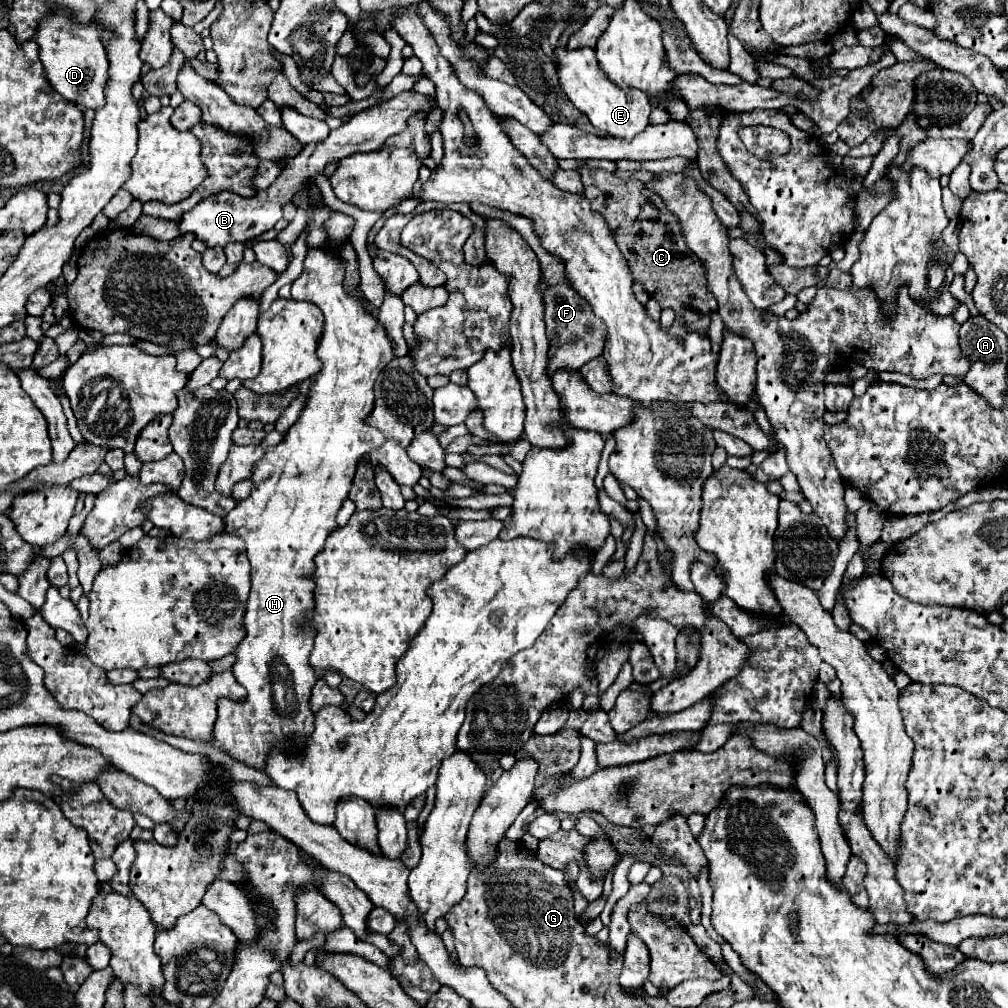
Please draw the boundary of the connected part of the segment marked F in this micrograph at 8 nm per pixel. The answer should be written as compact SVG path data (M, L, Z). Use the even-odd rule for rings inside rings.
M566 284L550 286L548 292L544 294L546 302L546 334L550 340L550 350L548 350L548 366L546 374L552 376L558 370L580 370L580 366L596 356L602 354L604 350L604 326L600 320L594 318L594 312L590 304L572 288Z

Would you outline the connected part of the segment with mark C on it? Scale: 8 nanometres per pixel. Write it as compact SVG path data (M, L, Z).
M582 168L580 174L584 182L584 196L590 200L592 210L600 212L608 222L632 276L648 290L650 298L658 300L662 310L672 308L674 314L684 320L688 332L708 336L718 302L708 290L704 264L684 242L676 214L670 212L664 200L640 180L620 180L612 172L588 168Z

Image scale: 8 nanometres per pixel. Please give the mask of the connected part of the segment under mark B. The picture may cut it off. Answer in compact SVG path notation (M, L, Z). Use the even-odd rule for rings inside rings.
M406 90L386 102L380 102L372 108L352 114L350 120L344 122L338 130L330 130L330 136L326 140L316 142L316 144L306 144L302 152L294 156L292 162L286 164L286 168L282 170L282 174L270 188L256 192L252 198L244 198L236 192L218 192L202 200L200 204L196 204L190 212L186 212L180 218L180 234L192 232L200 240L204 240L208 246L222 246L222 248L228 242L246 242L250 238L260 236L262 232L274 228L274 224L282 218L282 206L292 202L294 194L302 192L310 182L314 182L316 174L322 174L328 162L340 162L342 158L350 154L370 152L370 150L380 148L390 136L406 130L410 118L414 118L416 114L424 114L424 118L428 118L434 106L436 106L436 100L432 96Z

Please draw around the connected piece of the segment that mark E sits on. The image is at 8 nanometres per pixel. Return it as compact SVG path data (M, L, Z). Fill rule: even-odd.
M572 24L564 36L560 38L560 44L556 48L556 60L558 60L558 78L560 84L566 92L566 96L572 100L572 104L584 112L588 116L588 120L592 122L592 126L596 130L602 130L602 134L606 136L614 136L626 142L632 142L636 134L644 132L648 126L648 116L652 106L648 104L648 98L644 96L644 92L640 90L622 90L620 86L612 84L598 68L596 64L596 56L592 48L580 48L574 52L566 50L566 40L572 34L572 30L576 30L578 24Z

